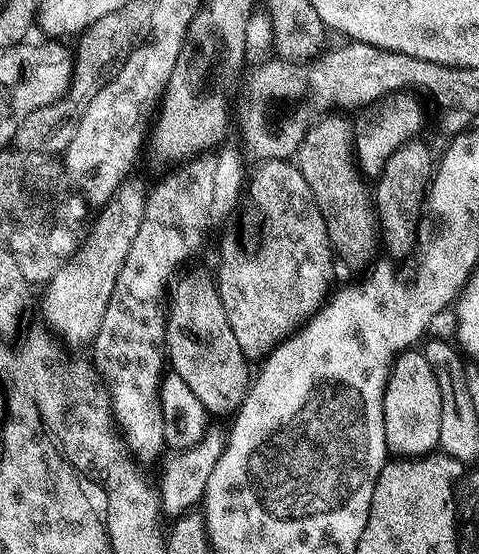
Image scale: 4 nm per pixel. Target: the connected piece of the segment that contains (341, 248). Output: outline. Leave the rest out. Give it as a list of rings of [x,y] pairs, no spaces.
[[[335,115],[322,116],[305,131],[301,147],[295,153],[295,163],[315,194],[334,253],[349,264],[368,265],[374,259],[373,251],[379,248],[377,213],[370,189],[365,189],[366,181],[354,159],[354,121]]]

